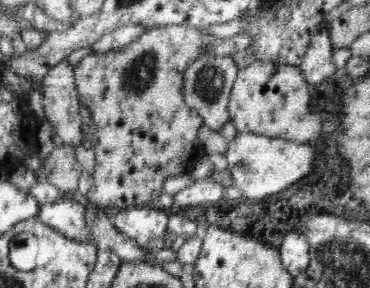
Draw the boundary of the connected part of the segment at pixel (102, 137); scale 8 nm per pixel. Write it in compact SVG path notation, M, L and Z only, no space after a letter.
M185 24L151 27L125 47L108 53L94 53L86 56L74 69L76 90L80 104L86 108L97 126L95 169L93 184L88 189L87 200L100 208L155 205L155 199L162 192L162 184L168 176L188 174L194 168L192 158L200 150L198 130L202 128L202 116L186 105L182 80L188 66L199 60L216 37L204 34L202 28Z

